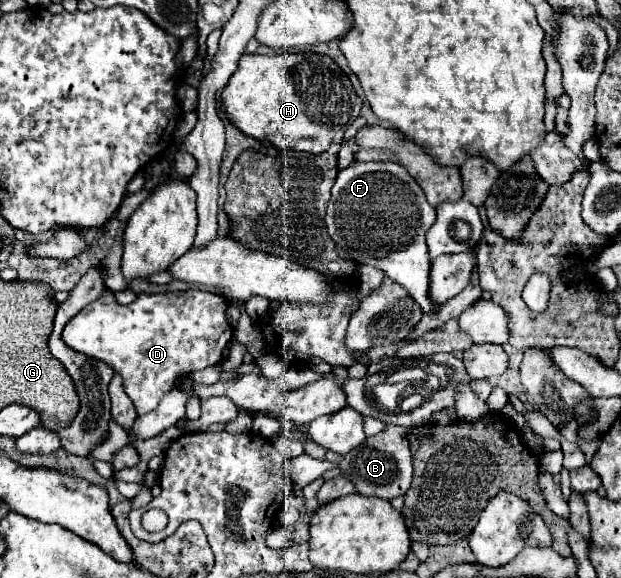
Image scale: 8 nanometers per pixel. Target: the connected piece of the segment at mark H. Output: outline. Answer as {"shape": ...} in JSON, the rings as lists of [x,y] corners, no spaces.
{"shape":[[[300,52],[296,56],[244,54],[240,58],[238,70],[222,90],[222,112],[244,134],[258,140],[270,140],[282,150],[300,150],[314,154],[328,150],[332,142],[340,142],[344,138],[346,128],[360,116],[360,106],[362,100],[354,92],[350,78],[340,70],[340,66],[332,58],[314,52]]]}

